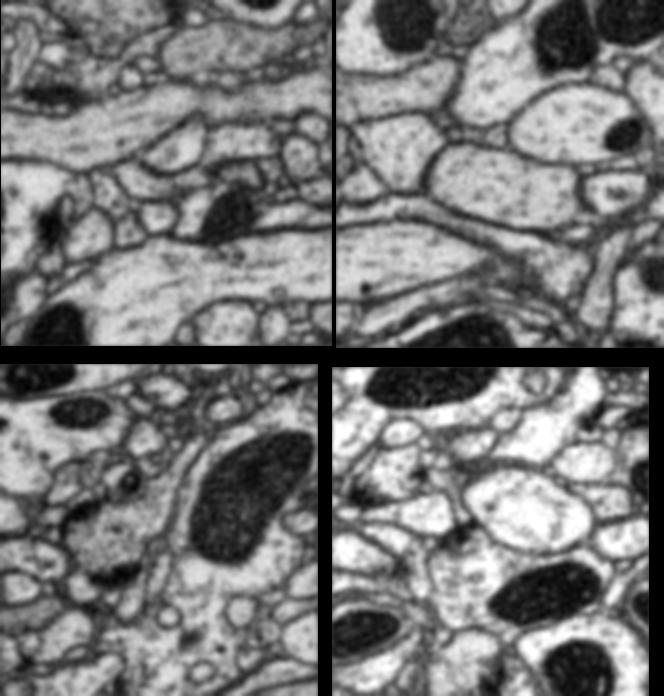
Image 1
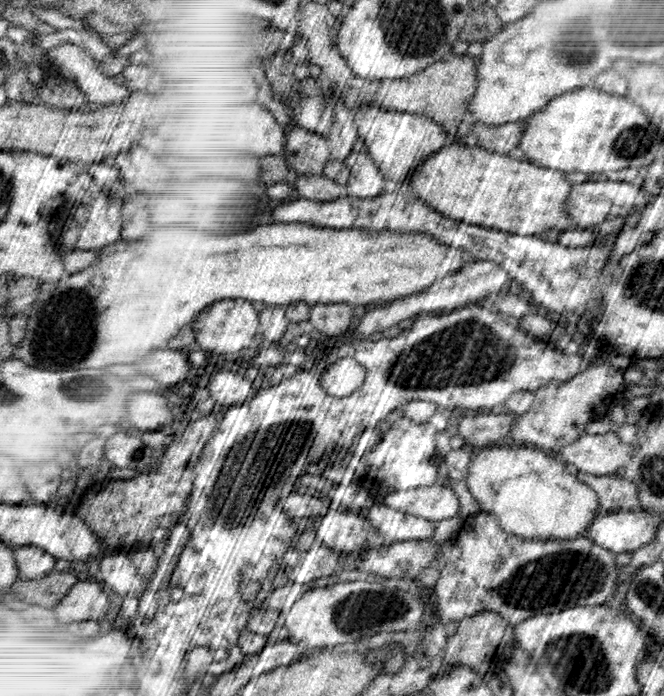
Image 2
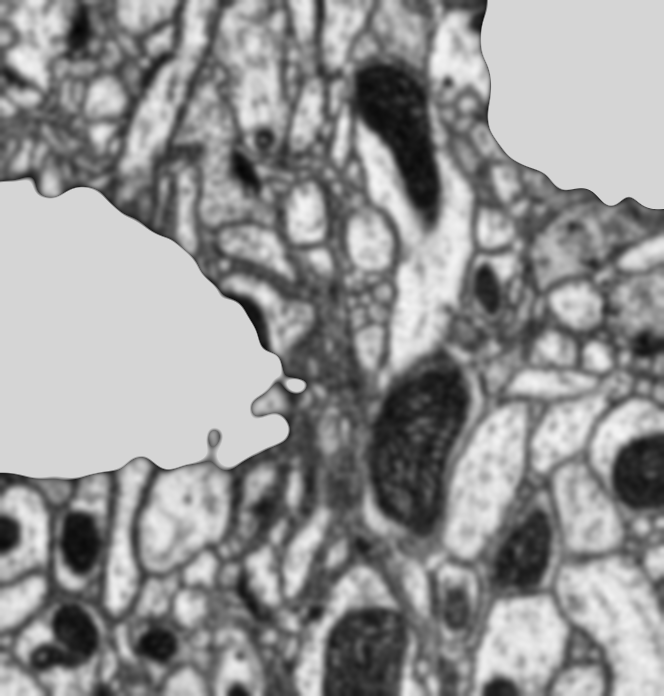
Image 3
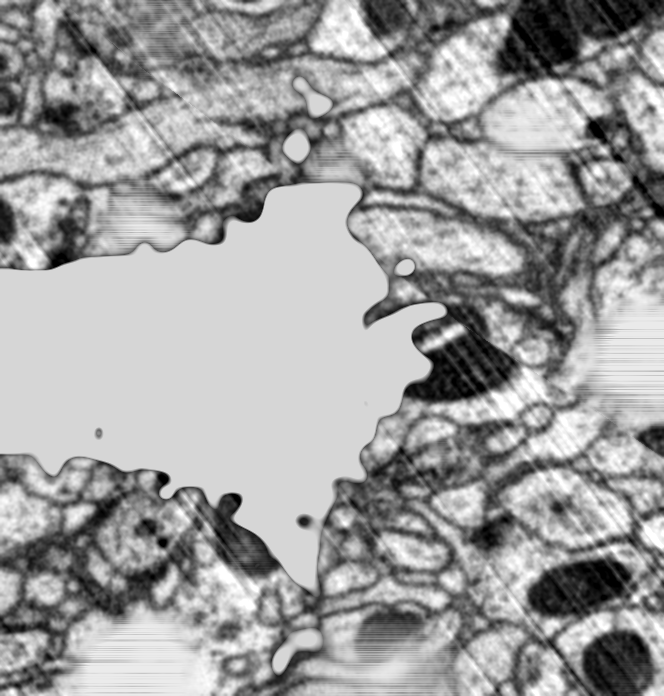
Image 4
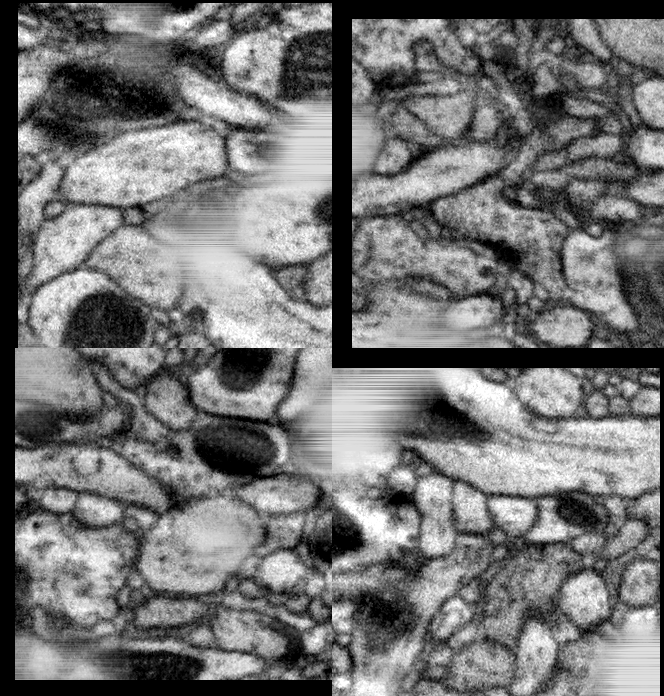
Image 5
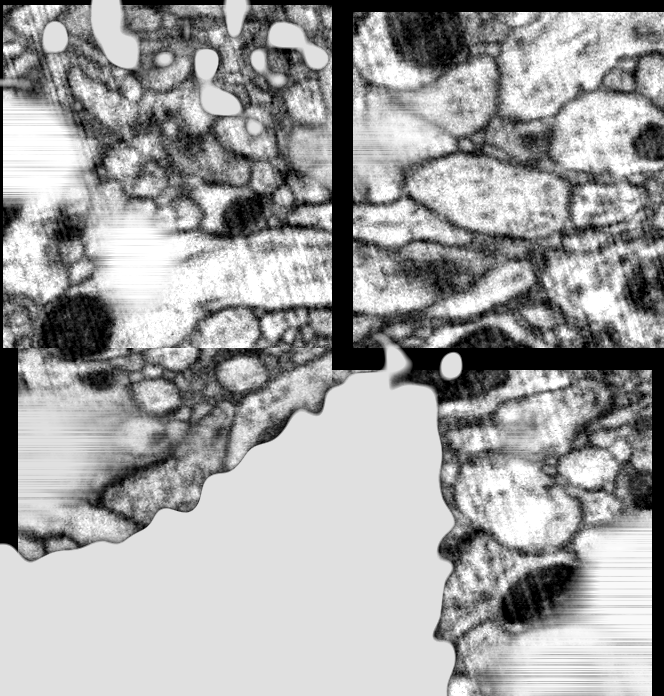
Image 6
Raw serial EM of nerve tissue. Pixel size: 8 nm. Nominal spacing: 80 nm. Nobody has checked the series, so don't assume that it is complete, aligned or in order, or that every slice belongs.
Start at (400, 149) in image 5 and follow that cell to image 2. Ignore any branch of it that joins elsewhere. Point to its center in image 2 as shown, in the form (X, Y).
(32, 563)

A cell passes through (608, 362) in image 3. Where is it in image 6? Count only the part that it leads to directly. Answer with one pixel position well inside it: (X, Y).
(304, 102)

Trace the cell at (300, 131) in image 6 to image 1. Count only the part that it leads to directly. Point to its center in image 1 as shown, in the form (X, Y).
(301, 157)

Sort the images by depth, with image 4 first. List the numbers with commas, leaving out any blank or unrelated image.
4, 1, 2, 6, 5, 3

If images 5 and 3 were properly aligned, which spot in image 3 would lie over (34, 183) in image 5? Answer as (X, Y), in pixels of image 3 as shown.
(510, 384)

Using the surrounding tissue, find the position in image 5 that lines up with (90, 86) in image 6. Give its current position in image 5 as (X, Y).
(422, 643)

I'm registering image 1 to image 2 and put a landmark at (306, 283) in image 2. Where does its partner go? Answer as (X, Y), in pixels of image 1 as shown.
(304, 281)

